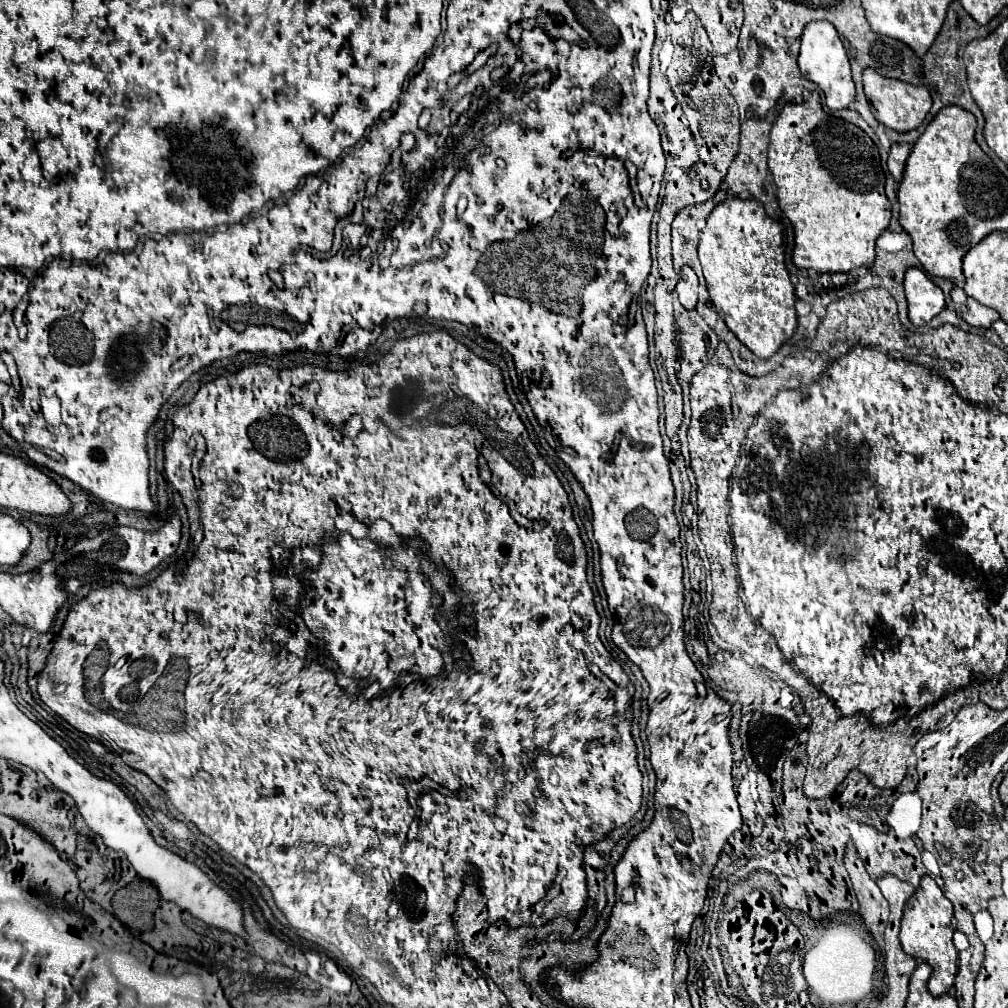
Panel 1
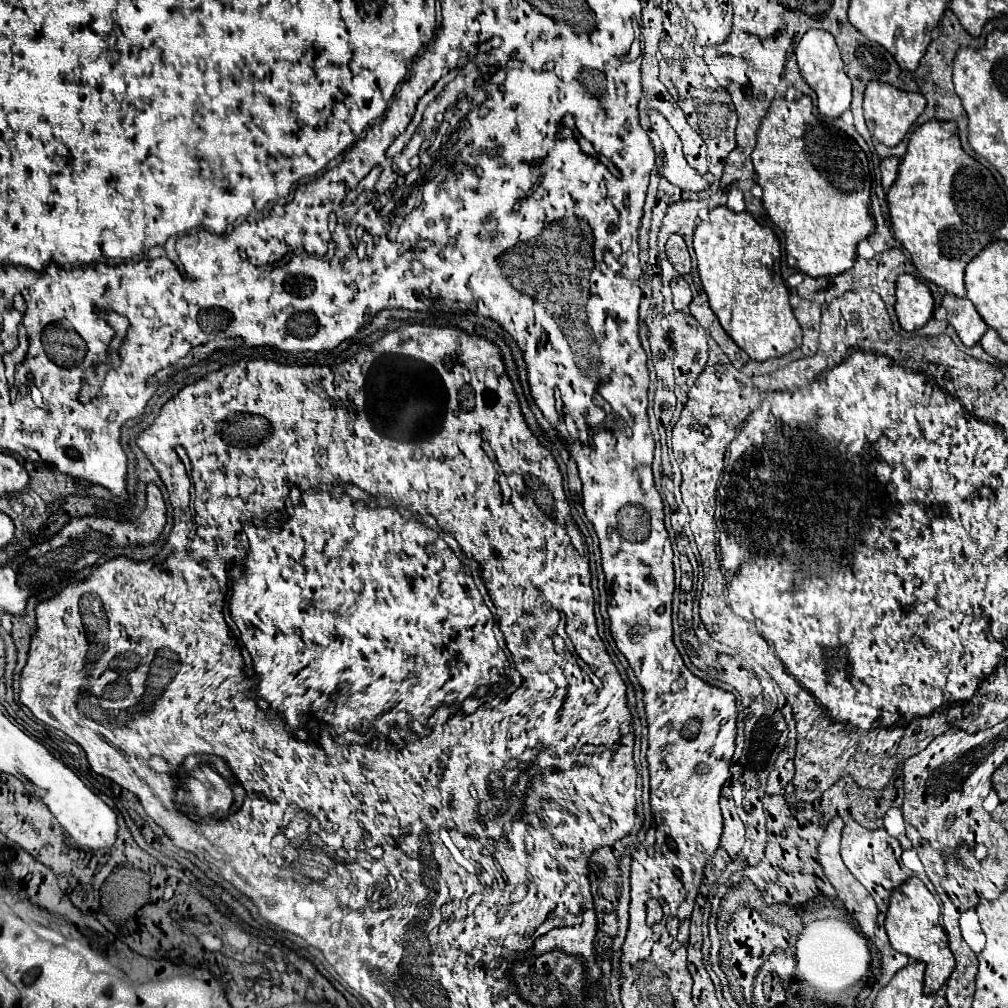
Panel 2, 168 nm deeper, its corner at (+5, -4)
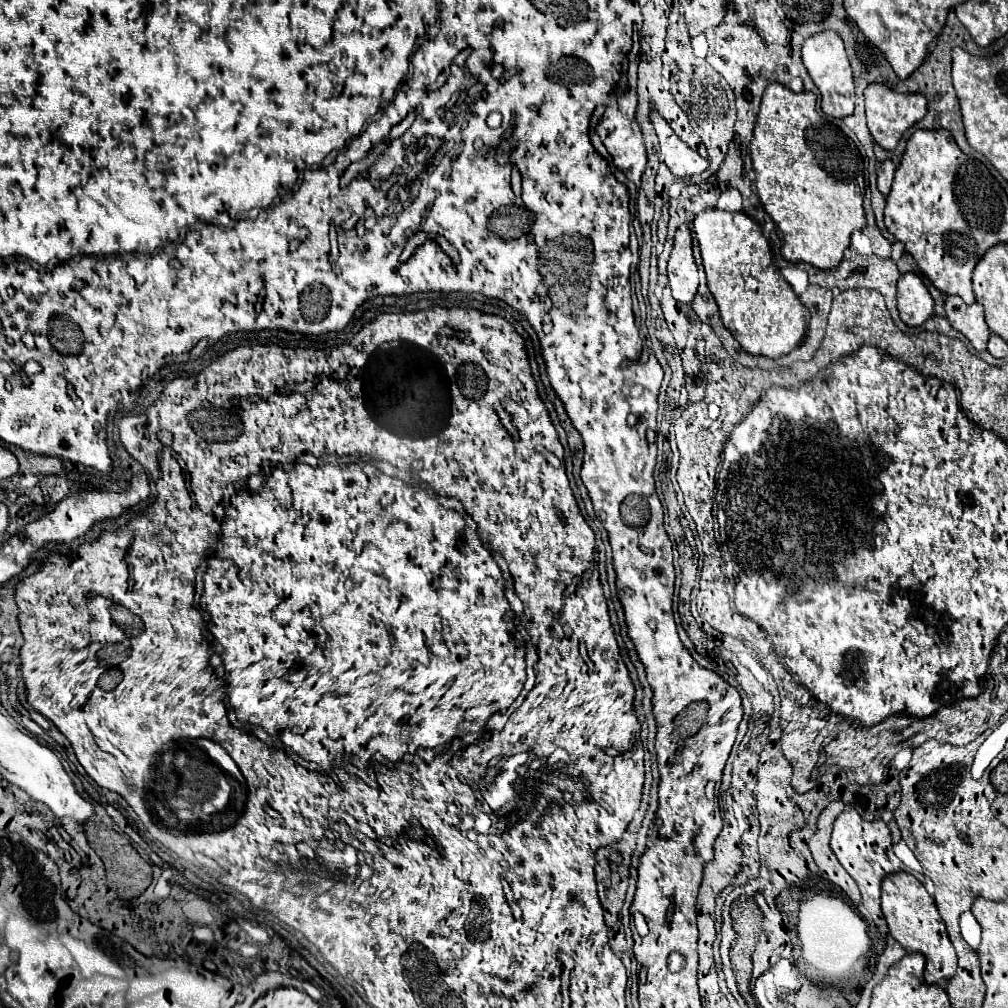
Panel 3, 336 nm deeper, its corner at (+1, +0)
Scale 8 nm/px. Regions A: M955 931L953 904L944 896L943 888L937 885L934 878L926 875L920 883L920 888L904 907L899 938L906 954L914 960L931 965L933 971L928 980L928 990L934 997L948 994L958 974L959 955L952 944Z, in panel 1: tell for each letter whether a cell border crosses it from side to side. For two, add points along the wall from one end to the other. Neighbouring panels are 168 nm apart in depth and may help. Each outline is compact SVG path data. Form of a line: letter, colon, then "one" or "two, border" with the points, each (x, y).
A: one

